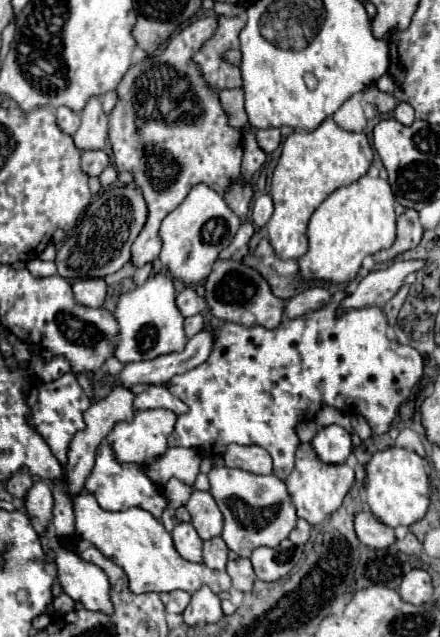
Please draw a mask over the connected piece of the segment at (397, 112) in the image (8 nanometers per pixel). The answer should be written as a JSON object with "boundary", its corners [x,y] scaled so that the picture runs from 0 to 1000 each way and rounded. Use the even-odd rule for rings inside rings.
{"boundary":[[[923,159],[905,162],[905,165],[900,165],[900,171],[895,171],[895,187],[905,187],[905,190],[909,190],[909,193],[918,193],[918,196],[936,196],[936,190],[941,190],[936,165],[932,165],[932,162],[923,162]]]}

